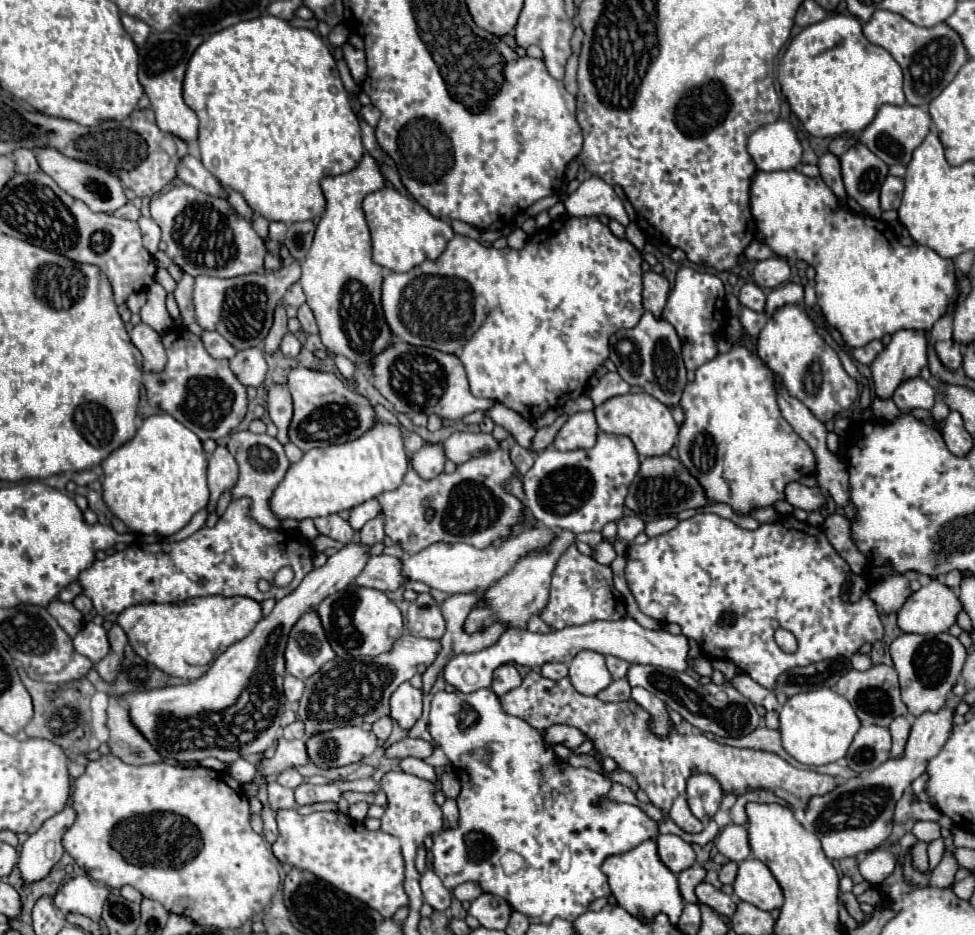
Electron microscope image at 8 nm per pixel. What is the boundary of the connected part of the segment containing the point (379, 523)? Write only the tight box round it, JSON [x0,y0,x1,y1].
[359,512,385,546]

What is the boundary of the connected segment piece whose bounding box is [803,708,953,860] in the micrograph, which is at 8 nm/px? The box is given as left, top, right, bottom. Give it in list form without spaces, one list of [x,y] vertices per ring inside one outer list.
[[[943,708],[935,714],[921,714],[911,726],[911,734],[901,760],[889,758],[869,774],[859,774],[857,778],[841,780],[831,792],[823,796],[813,796],[809,800],[803,826],[821,840],[827,858],[839,860],[847,856],[859,856],[879,848],[887,840],[893,828],[893,812],[897,800],[911,786],[911,782],[925,772],[927,762],[935,754],[939,754],[943,742],[947,742],[947,730],[951,730],[951,726],[953,710],[949,708]]]

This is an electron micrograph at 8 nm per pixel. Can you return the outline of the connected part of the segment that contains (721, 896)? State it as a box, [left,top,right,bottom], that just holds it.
[695,882,735,916]

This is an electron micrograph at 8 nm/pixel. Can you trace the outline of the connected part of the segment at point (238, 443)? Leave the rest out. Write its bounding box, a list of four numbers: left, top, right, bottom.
[227,432,289,528]

